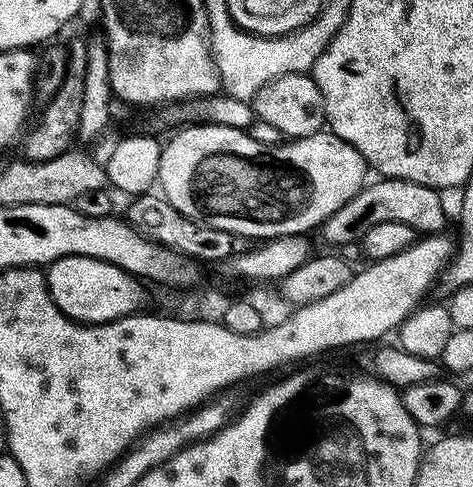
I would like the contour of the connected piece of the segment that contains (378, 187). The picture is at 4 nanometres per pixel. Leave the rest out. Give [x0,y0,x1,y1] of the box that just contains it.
[319,177,445,246]

